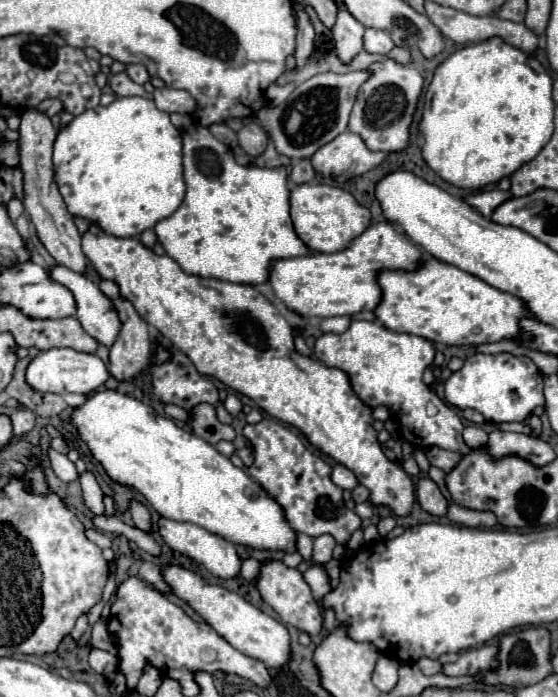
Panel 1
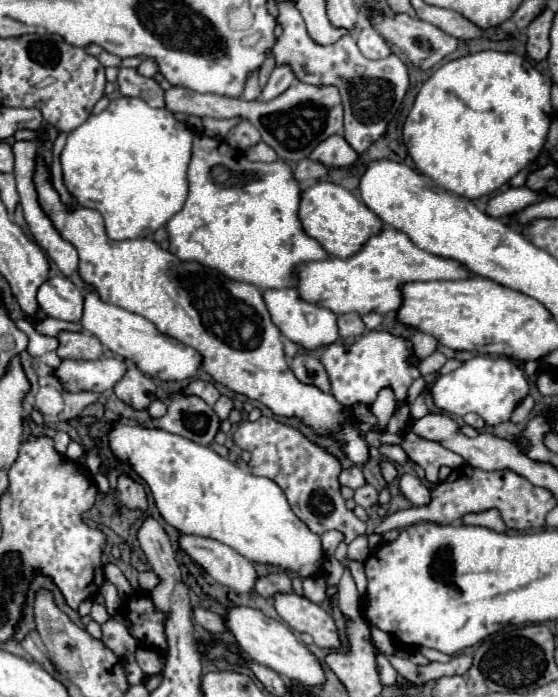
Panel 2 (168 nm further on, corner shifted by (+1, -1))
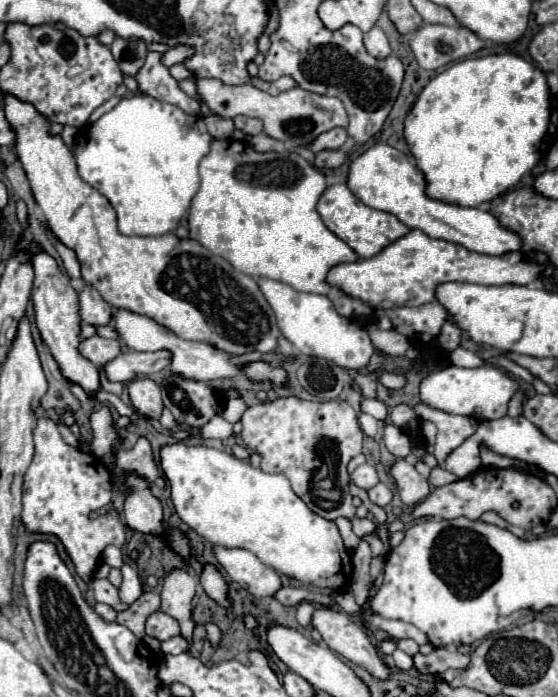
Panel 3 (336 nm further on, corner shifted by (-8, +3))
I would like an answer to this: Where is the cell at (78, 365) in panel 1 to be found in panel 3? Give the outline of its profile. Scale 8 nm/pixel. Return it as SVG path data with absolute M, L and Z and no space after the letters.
M123 352L117 358L113 358L109 364L105 364L105 374L109 382L121 382L127 384L133 378L143 378L161 372L167 368L171 360L171 352Z

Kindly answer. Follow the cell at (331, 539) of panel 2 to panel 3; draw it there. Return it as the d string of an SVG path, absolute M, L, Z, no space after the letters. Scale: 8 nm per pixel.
M353 518L353 532L361 538L361 536L365 536L365 534L369 534L369 532L375 532L377 530L377 526L375 526L375 522L373 520L369 520L369 518Z

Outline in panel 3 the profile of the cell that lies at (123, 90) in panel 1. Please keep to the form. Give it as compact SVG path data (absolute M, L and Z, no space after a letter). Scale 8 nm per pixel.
M149 52L145 64L143 64L141 72L137 72L135 80L137 80L141 94L153 96L153 98L167 102L167 104L173 104L193 116L201 116L201 104L197 100L189 98L183 90L179 90L177 80L161 64L161 54Z

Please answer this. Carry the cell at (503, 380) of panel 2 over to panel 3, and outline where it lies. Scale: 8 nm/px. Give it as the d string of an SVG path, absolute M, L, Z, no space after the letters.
M445 366L433 374L429 374L421 382L421 400L437 410L449 414L461 414L475 420L495 420L507 414L507 404L519 390L519 382L511 378L507 372L493 366L479 368L459 368Z

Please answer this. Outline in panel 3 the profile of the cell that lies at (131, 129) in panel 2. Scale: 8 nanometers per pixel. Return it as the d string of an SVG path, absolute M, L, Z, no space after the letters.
M145 94L123 96L121 102L97 122L83 128L75 140L73 156L79 176L99 190L117 212L119 232L127 236L161 236L177 228L199 188L199 162L209 152L211 136L199 116L185 114L173 104L159 102Z

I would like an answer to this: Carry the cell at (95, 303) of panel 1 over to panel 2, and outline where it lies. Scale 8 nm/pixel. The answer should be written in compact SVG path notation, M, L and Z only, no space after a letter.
M90 292L84 302L84 316L80 320L84 330L94 334L116 356L134 362L144 374L160 380L190 380L202 366L202 354L186 344L180 344L168 334L156 330L156 326L140 314L132 314L120 306L102 302L96 292Z

